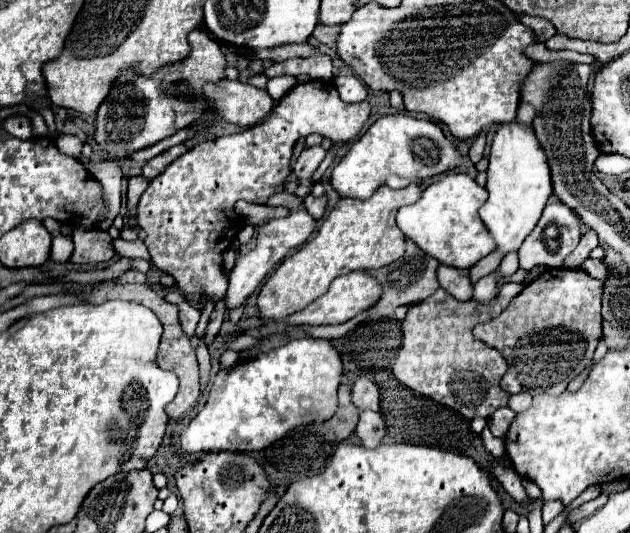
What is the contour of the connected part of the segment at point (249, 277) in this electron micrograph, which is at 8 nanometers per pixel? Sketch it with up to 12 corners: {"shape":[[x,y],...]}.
{"shape":[[304,208],[258,226],[256,248],[240,254],[226,312],[242,306],[316,220]]}

